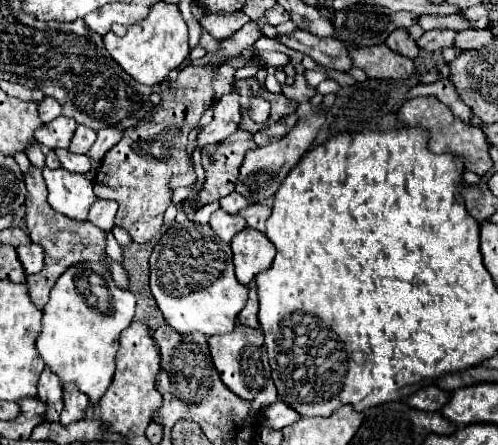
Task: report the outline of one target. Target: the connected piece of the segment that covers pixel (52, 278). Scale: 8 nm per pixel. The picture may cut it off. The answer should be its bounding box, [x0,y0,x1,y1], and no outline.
[24,168,108,310]

